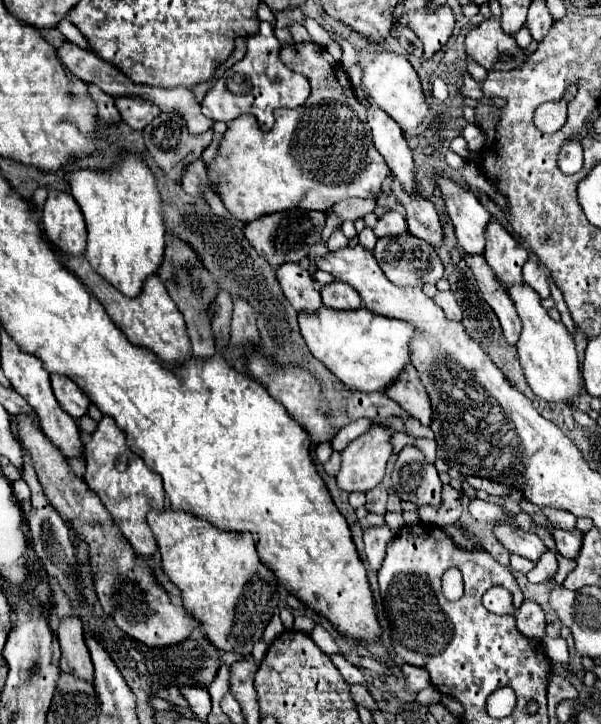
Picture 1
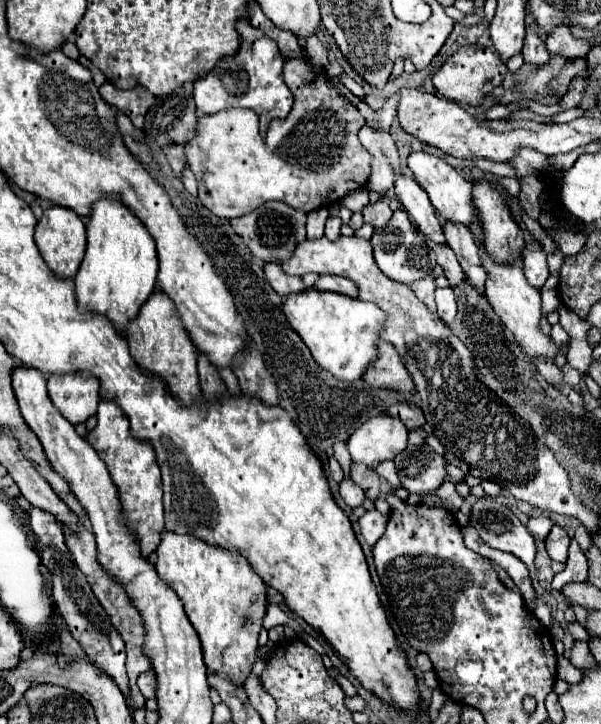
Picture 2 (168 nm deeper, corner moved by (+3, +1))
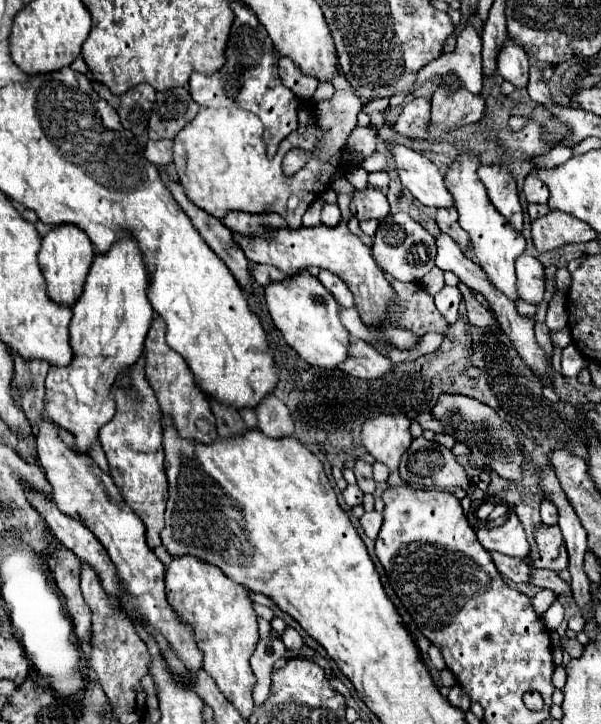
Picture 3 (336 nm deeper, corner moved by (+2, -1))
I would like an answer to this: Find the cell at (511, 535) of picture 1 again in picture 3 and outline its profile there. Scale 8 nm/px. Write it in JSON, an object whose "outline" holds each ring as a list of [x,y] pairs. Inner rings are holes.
{"outline":[[[487,495],[483,499],[471,501],[467,521],[487,551],[499,551],[519,559],[529,557],[531,545],[527,541],[525,529],[513,507],[503,499]]]}

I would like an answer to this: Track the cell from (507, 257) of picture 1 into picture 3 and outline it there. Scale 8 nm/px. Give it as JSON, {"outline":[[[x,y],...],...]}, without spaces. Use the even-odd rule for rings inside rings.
{"outline":[[[483,165],[477,169],[479,181],[485,185],[493,207],[505,217],[505,221],[517,231],[523,231],[523,209],[517,195],[513,175],[505,165]]]}

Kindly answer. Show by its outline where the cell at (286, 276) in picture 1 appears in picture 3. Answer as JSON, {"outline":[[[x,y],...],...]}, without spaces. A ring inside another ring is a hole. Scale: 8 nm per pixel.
{"outline":[[[255,265],[253,267],[253,277],[263,287],[267,287],[273,281],[289,281],[285,273],[279,273],[279,269],[275,269],[271,265]]]}

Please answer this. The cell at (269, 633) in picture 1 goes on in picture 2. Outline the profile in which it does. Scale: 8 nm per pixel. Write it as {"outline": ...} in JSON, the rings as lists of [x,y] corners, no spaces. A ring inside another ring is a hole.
{"outline":[[[268,605],[266,609],[266,615],[264,615],[264,627],[266,629],[272,629],[276,625],[290,625],[297,634],[302,631],[300,625],[289,617],[278,605]]]}

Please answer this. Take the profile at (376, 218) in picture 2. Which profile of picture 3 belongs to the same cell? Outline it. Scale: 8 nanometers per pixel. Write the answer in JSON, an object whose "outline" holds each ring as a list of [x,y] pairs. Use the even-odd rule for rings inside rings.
{"outline":[[[369,187],[369,189],[357,191],[353,195],[351,211],[359,221],[363,221],[363,219],[385,219],[389,215],[389,203],[381,191]]]}

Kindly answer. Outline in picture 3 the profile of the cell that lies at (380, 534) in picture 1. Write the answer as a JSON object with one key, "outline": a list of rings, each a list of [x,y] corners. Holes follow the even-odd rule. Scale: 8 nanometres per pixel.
{"outline":[[[371,511],[371,513],[365,513],[359,521],[361,521],[361,527],[363,527],[365,535],[369,539],[377,539],[377,533],[379,533],[379,529],[383,525],[383,515],[377,513],[377,511]]]}

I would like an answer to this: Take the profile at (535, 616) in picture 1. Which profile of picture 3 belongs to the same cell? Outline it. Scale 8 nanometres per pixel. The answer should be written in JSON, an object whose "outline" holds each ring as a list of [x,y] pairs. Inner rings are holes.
{"outline":[[[491,551],[489,555],[491,555],[491,559],[493,559],[493,563],[495,563],[495,567],[499,569],[501,575],[509,577],[515,583],[527,583],[529,581],[531,567],[527,565],[525,559],[515,559],[515,557],[497,553],[497,551]]]}

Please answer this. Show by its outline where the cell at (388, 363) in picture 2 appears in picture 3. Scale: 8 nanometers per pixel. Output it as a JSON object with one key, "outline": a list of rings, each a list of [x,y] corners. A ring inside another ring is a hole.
{"outline":[[[351,337],[351,353],[347,361],[341,365],[341,369],[351,377],[369,381],[369,379],[381,379],[389,375],[395,369],[395,363],[385,355],[377,353],[375,347],[371,347],[369,343]]]}

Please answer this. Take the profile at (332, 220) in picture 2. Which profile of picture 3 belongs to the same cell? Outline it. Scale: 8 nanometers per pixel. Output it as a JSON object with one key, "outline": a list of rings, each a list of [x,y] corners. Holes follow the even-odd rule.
{"outline":[[[327,203],[327,205],[323,207],[321,221],[323,221],[323,225],[327,225],[327,227],[337,227],[337,225],[339,225],[339,221],[341,221],[341,213],[339,213],[337,203],[333,203],[333,205]]]}

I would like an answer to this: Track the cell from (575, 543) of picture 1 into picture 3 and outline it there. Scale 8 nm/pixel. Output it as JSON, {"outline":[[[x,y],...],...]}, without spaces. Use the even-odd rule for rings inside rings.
{"outline":[[[539,525],[535,529],[535,541],[539,549],[539,557],[535,559],[535,567],[563,571],[567,569],[567,549],[563,545],[563,535],[559,533],[559,525]]]}

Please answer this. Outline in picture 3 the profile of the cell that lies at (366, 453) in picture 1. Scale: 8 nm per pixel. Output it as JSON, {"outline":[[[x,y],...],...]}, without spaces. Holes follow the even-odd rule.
{"outline":[[[379,415],[365,421],[361,429],[363,447],[375,457],[375,461],[385,463],[390,469],[388,484],[403,486],[406,482],[398,474],[399,459],[411,445],[409,419],[399,415]]]}

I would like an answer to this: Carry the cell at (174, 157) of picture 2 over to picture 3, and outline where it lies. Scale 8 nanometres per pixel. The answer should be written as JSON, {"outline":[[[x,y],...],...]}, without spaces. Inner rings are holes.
{"outline":[[[161,139],[161,141],[149,141],[145,149],[145,157],[155,165],[169,165],[173,163],[173,141]]]}

